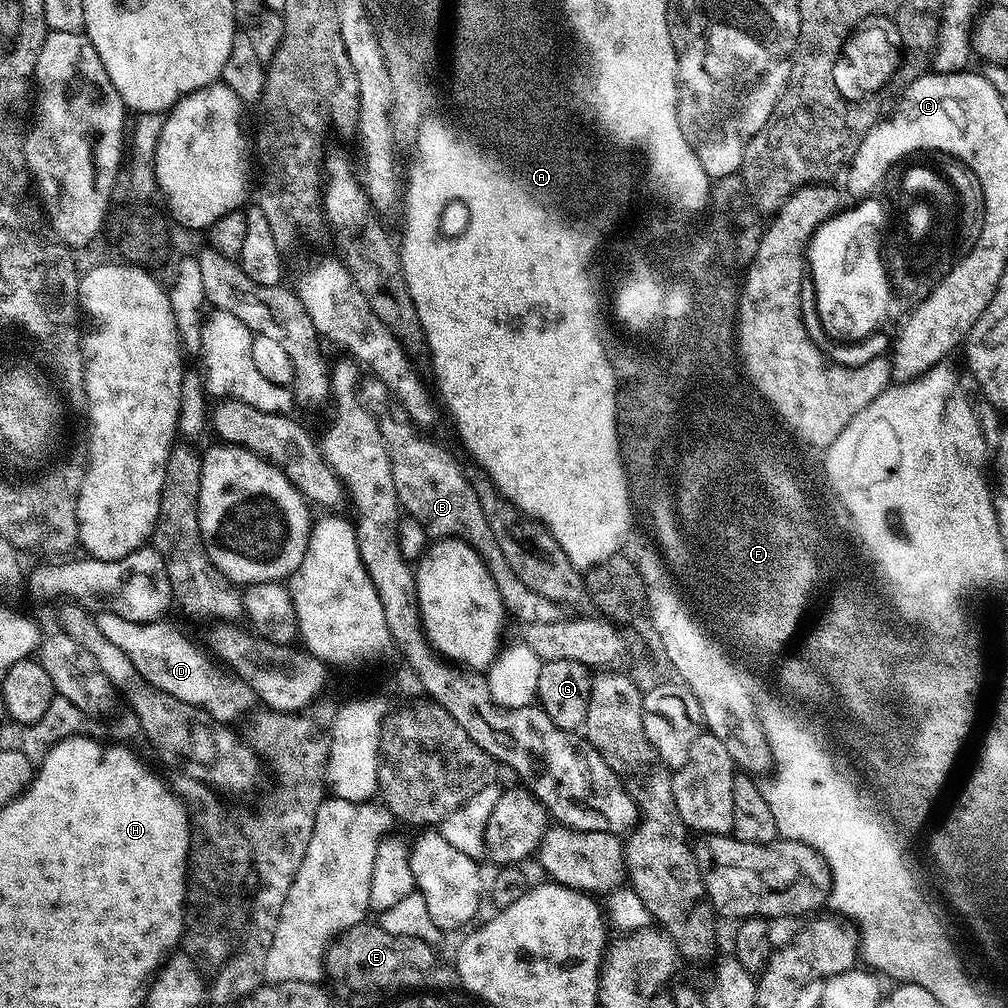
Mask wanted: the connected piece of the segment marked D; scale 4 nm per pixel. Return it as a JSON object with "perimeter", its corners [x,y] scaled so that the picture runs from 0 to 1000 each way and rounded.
{"perimeter":[[[108,607],[98,608],[96,615],[101,629],[126,649],[139,671],[151,683],[172,688],[179,695],[196,700],[213,714],[225,718],[231,717],[230,714],[239,709],[240,712],[243,709],[242,704],[247,705],[255,697],[254,689],[244,676],[215,660],[204,647],[203,650],[177,622],[169,618],[169,615],[139,619]]]}

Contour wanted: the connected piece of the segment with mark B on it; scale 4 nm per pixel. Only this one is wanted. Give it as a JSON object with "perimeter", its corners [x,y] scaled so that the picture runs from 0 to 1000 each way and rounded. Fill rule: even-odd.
{"perimeter":[[[404,415],[397,417],[377,417],[377,426],[381,432],[381,441],[389,455],[391,466],[391,486],[397,495],[398,505],[404,511],[415,514],[425,527],[426,533],[433,536],[460,536],[482,558],[490,577],[494,581],[494,589],[498,589],[501,608],[505,612],[513,611],[517,620],[546,617],[553,610],[553,600],[546,593],[526,585],[522,577],[510,569],[506,558],[498,550],[492,537],[490,526],[478,508],[478,498],[472,489],[469,477],[460,469],[460,464],[439,444],[427,437],[410,418]]]}

